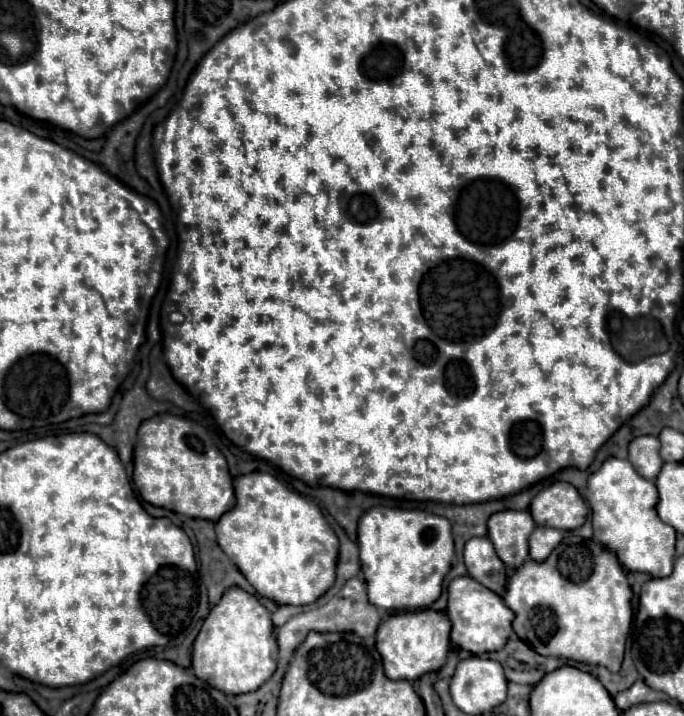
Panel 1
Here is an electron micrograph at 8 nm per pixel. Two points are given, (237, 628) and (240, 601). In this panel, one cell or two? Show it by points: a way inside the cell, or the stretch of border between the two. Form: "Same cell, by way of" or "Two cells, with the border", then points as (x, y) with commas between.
Same cell, by way of (242, 623)

